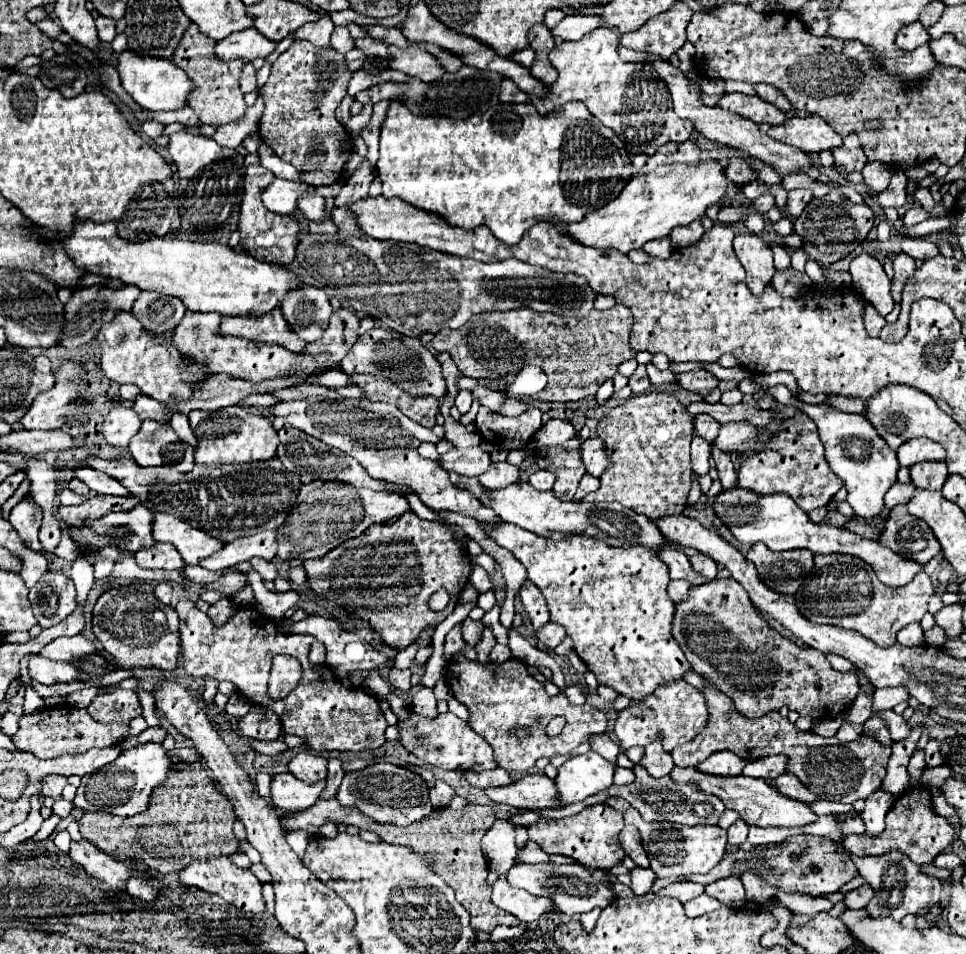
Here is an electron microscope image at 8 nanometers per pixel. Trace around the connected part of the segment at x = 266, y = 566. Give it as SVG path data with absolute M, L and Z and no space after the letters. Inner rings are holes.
M250 559L250 565L252 565L252 569L254 571L258 571L260 573L260 577L262 579L270 579L270 581L274 581L276 579L276 567L270 563L270 561L264 561L264 559Z

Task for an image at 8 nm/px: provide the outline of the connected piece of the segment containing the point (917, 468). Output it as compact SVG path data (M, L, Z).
M922 461L922 463L916 463L910 467L910 475L912 475L912 483L916 487L940 491L948 477L948 469L946 469L944 461Z

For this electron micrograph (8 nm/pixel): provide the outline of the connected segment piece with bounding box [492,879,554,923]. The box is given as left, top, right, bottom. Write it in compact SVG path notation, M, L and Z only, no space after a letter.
M498 879L492 885L492 903L502 911L516 915L524 923L538 921L540 915L554 907L550 897L534 897L524 890L513 888L506 879Z

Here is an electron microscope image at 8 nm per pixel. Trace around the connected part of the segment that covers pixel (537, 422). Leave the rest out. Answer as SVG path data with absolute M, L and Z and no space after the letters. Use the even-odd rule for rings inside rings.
M480 407L480 411L478 411L478 415L476 415L476 429L478 429L478 433L486 439L486 441L498 441L502 447L506 447L508 451L510 449L522 449L528 441L530 441L530 437L540 429L540 425L542 425L542 411L538 409L538 407L532 407L532 409L528 409L526 413L522 413L520 415L520 419L516 419L516 417L506 417L506 415L500 415L500 413L492 413L492 411L488 411L486 407Z

